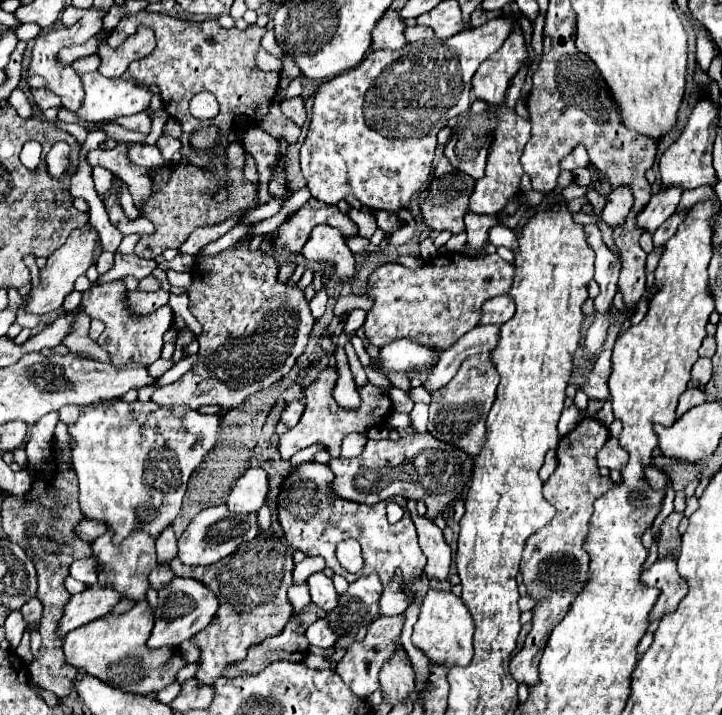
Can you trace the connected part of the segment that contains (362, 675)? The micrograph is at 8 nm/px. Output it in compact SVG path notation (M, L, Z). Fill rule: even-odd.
M404 613L402 615L394 615L394 617L378 617L372 621L372 625L368 627L368 635L364 641L354 641L352 647L346 651L346 655L340 659L336 671L338 675L344 679L344 683L348 683L348 687L362 699L368 699L374 691L380 688L378 680L379 671L384 665L392 659L392 655L398 649L398 641L400 641L400 631L404 625Z

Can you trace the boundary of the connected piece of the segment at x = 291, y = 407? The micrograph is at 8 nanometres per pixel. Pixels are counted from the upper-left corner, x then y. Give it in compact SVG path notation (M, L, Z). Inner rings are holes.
M292 401L292 403L286 405L286 409L282 413L282 423L286 427L294 427L302 413L304 413L304 401Z

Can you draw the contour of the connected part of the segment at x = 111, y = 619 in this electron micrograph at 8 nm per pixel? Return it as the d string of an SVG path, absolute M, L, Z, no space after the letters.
M138 601L130 611L122 615L104 615L100 619L94 619L92 623L78 627L76 631L70 631L64 637L62 651L66 663L126 693L134 695L156 693L166 685L174 683L178 669L184 667L186 661L174 649L164 647L152 651L146 647L146 639L152 631L152 625L154 615L148 607L148 601Z

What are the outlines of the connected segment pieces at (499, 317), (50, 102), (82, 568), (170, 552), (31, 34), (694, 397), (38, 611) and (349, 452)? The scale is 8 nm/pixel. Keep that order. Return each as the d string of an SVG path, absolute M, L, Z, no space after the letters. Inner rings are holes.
M508 295L494 297L482 305L482 317L480 323L492 323L492 325L502 325L514 315L514 301Z
M32 89L30 95L32 95L34 105L36 105L38 109L42 109L42 111L60 105L60 99L56 99L56 95L50 93L50 91L44 91L44 89Z
M78 559L76 563L72 563L70 567L70 575L76 579L76 581L82 581L82 583L96 583L96 571L94 571L94 561L92 559Z
M166 527L160 537L156 539L156 555L158 555L158 563L160 565L170 565L172 559L176 557L176 537L172 527Z
M35 23L21 24L15 29L18 40L26 41L34 39L39 35L41 28Z
M688 389L680 395L680 401L678 401L678 409L676 409L676 419L680 419L688 409L696 407L696 405L702 405L706 401L706 395L700 391L700 389Z
M28 599L28 603L24 603L24 607L20 609L24 613L26 619L26 631L30 631L30 623L38 623L40 615L42 615L42 607L40 607L40 599Z
M358 433L347 434L341 446L342 457L358 457L360 451L364 449L366 441L368 441L368 437L360 437Z

